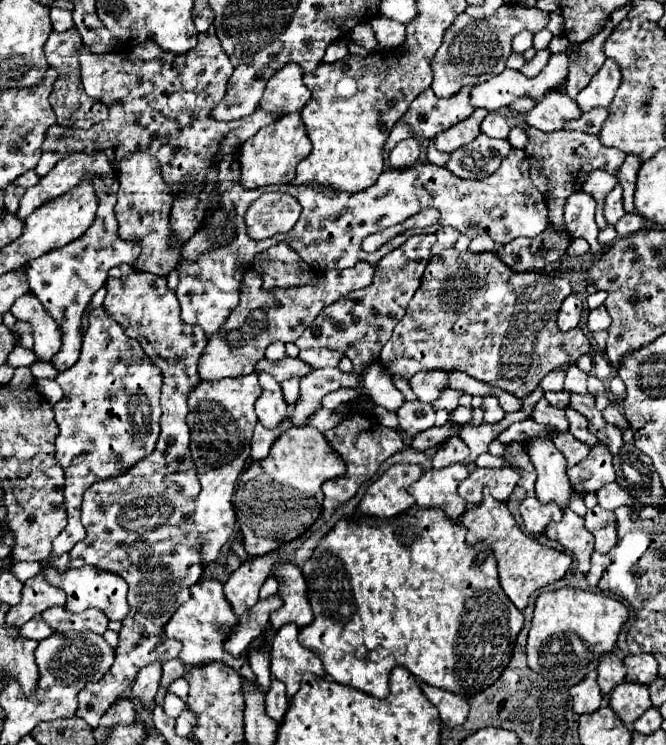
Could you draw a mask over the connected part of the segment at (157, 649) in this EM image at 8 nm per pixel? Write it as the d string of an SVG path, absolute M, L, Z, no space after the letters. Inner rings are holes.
M134 271L134 273L124 275L124 277L118 277L118 279L116 279L116 277L110 277L110 279L106 281L106 299L104 299L104 307L106 307L108 315L110 315L112 319L116 319L116 321L126 329L128 337L136 337L136 339L140 341L140 345L144 347L144 351L148 353L148 357L152 359L152 363L158 363L158 367L164 371L164 387L162 387L162 397L160 397L160 403L162 403L160 427L162 427L162 431L160 431L160 439L158 439L156 451L154 451L148 459L142 459L142 463L136 463L136 467L132 467L132 471L128 471L126 475L120 475L120 477L116 477L116 479L98 481L98 483L94 483L94 485L84 493L84 501L82 501L82 523L84 523L84 527L86 527L86 539L77 543L72 551L70 551L70 562L68 566L65 568L57 568L59 573L63 573L69 569L80 568L84 565L92 565L98 567L98 569L112 571L112 573L124 577L126 583L128 583L128 587L130 587L130 591L128 591L128 605L130 605L130 611L128 611L126 619L122 621L120 643L118 643L118 647L116 647L116 661L114 661L114 665L110 667L108 675L104 675L104 679L102 679L100 683L88 683L88 687L84 687L84 691L80 691L80 695L78 695L80 707L78 707L78 711L76 711L76 717L84 719L90 727L96 727L98 721L100 721L100 717L108 711L108 707L134 683L136 673L140 671L140 667L144 667L144 663L152 663L152 659L168 661L168 659L178 657L178 653L180 653L180 649L182 649L182 647L180 647L180 641L168 639L168 637L164 635L164 625L172 619L172 615L176 613L176 609L178 609L184 601L190 599L190 587L192 587L194 583L198 583L200 577L202 577L202 573L204 573L204 563L202 563L202 557L200 557L202 545L200 545L200 541L198 541L200 535L198 535L198 531L194 529L194 521L192 521L192 515L194 515L194 501L196 501L196 497L198 497L198 493L200 493L200 481L198 481L196 465L194 465L192 453L190 453L190 429L188 429L188 425L186 425L186 415L188 415L188 395L190 395L190 391L200 383L200 375L198 375L198 371L196 371L196 363L198 363L200 351L202 351L202 349L206 347L206 343L208 343L208 337L206 337L206 333L204 333L200 327L192 327L192 325L186 325L186 323L182 321L182 317L180 317L180 303L178 303L178 299L176 299L174 291L168 291L166 279L160 279L158 275L152 275L152 273L136 273L136 271Z

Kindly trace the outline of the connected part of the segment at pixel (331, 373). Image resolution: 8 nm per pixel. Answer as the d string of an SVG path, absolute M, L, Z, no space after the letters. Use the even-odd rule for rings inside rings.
M336 367L314 369L312 375L300 381L300 399L290 413L290 421L296 427L308 425L308 419L316 413L316 407L322 407L322 397L338 391L338 389L358 389L360 375L358 373L342 373Z

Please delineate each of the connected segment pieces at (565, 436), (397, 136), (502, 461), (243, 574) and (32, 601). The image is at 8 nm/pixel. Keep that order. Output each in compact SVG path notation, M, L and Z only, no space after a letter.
M554 433L552 441L558 447L558 451L566 457L568 467L580 463L588 455L588 451L590 451L584 443L580 443L578 439L574 439L572 433Z
M404 123L396 124L393 127L390 136L384 145L384 149L383 149L384 160L387 160L389 158L390 151L395 147L395 145L398 142L412 136L413 136L413 129L410 126Z
M487 452L477 458L475 465L478 467L501 468L508 466L509 463L504 457L493 456Z
M276 551L260 557L250 557L228 577L228 581L224 583L224 595L232 603L238 617L256 605L258 591L272 575L272 569L278 561L280 555Z
M38 573L36 577L32 577L24 583L22 601L8 611L6 623L22 627L26 621L30 621L32 617L40 615L42 611L46 611L54 605L66 605L64 591L50 585L46 581L46 577L42 573Z

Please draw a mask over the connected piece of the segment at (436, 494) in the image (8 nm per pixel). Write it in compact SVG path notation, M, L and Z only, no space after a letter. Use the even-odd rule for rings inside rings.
M464 465L444 467L440 471L426 471L408 491L416 499L418 507L442 509L452 521L460 521L466 513L468 503L458 495L458 485L468 477Z

